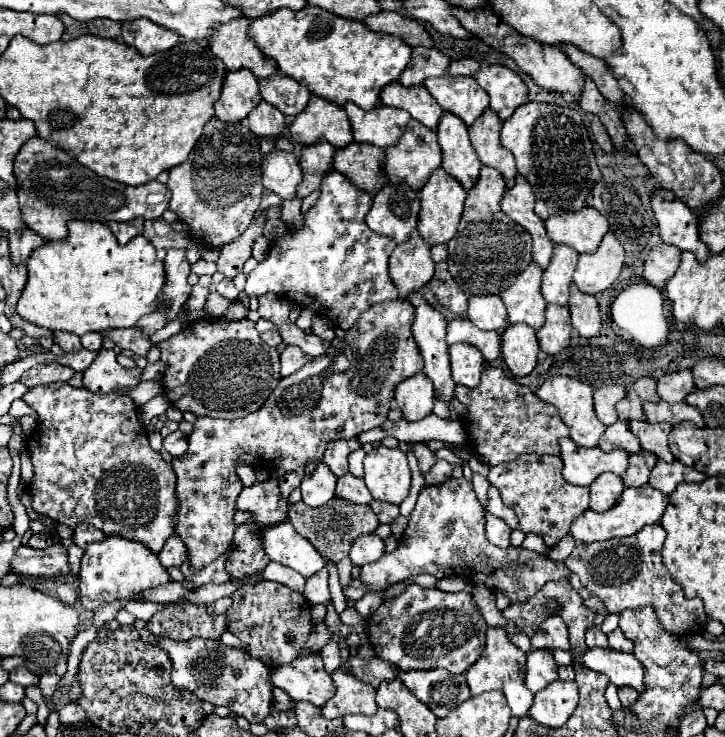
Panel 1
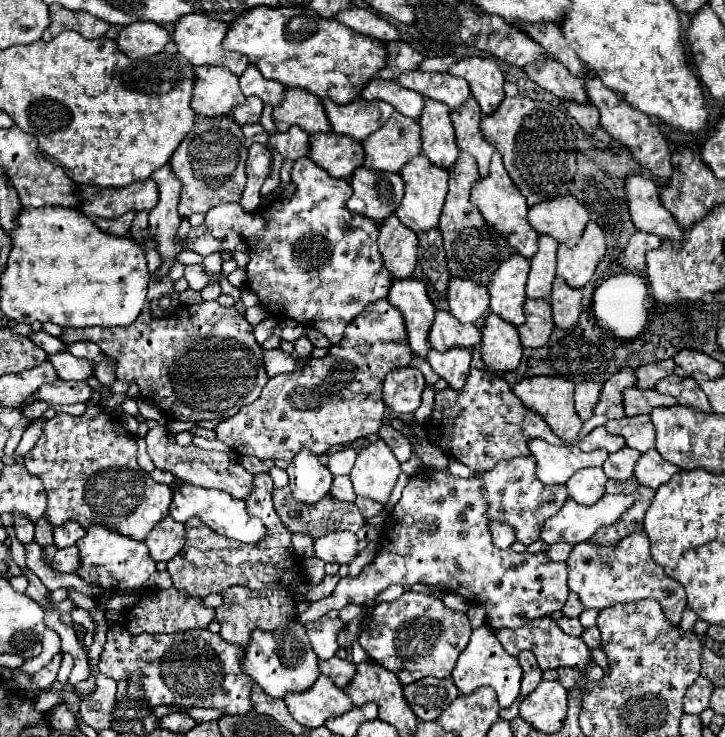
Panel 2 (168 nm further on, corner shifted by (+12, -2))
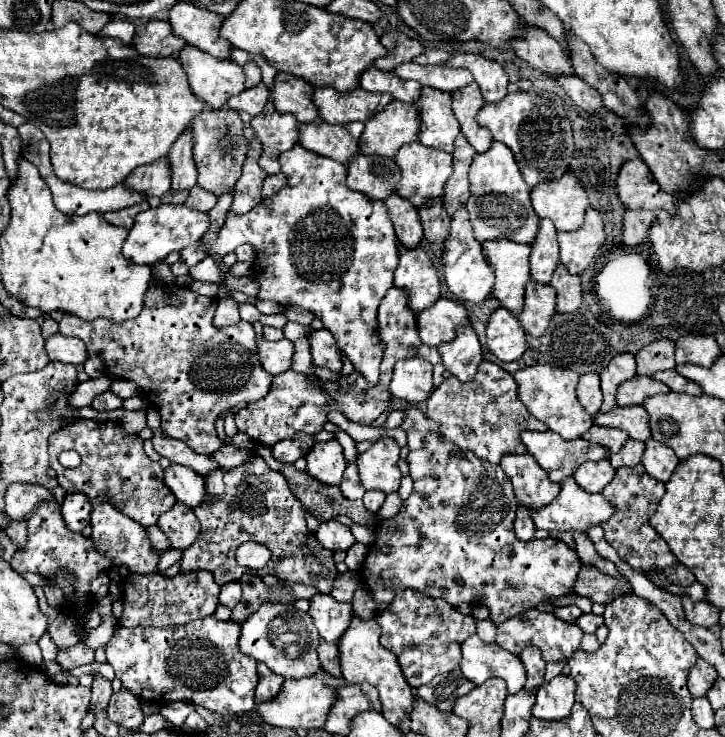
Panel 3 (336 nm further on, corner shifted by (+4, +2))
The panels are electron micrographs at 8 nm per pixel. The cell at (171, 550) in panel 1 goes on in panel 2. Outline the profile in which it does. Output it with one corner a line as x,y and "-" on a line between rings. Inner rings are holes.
166,517
160,521
146,537
146,545
150,549
150,557
154,561
170,561
176,553
180,553
184,545
184,525

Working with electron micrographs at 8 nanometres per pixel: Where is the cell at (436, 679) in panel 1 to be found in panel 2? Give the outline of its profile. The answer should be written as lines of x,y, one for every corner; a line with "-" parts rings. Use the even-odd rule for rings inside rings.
424,677
410,685
404,685
404,697
418,719
434,721
440,713
458,697
458,689
452,677
436,681
436,677

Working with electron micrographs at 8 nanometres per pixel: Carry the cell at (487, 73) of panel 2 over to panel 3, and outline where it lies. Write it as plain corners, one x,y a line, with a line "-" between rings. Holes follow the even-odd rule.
462,53
462,55
452,55
444,65
466,67
474,75
474,81
480,85
486,103
498,103
508,93
506,91
508,75
502,69
502,65
498,65
496,61
490,61
476,53

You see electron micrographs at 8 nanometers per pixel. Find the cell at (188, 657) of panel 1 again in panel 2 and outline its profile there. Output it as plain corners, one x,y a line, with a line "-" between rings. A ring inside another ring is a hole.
120,625
108,629
108,641
100,657
100,673
114,681
128,677
132,669
142,671
142,685
150,705
216,707
226,715
244,715
252,711
250,689
254,681
242,673
244,649
228,645
220,635
202,631
184,631
174,635
132,635

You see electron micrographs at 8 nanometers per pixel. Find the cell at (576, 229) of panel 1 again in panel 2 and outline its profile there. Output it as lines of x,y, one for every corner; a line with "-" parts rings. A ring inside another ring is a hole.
554,197
528,209
528,221
538,235
550,235
558,243
572,247
580,241
590,215
576,197

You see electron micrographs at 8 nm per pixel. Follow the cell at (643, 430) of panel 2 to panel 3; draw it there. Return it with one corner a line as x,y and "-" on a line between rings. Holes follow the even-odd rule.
628,405
628,407
612,407
606,413
596,413
592,417
596,425
602,427
618,427
630,435
630,439
636,441
648,441
650,429
648,429
648,413
642,409
642,405

